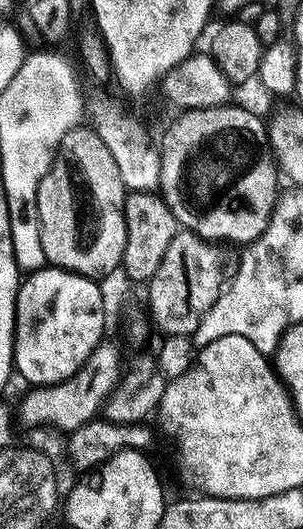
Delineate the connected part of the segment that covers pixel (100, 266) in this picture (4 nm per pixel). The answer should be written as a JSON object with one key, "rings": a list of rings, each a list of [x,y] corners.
{"rings":[[[87,125],[70,129],[70,133],[62,137],[54,161],[38,185],[38,221],[42,229],[42,249],[46,249],[48,263],[97,281],[104,281],[115,267],[117,270],[124,262],[126,249],[125,194],[117,162],[102,141],[99,130],[91,131]]]}

